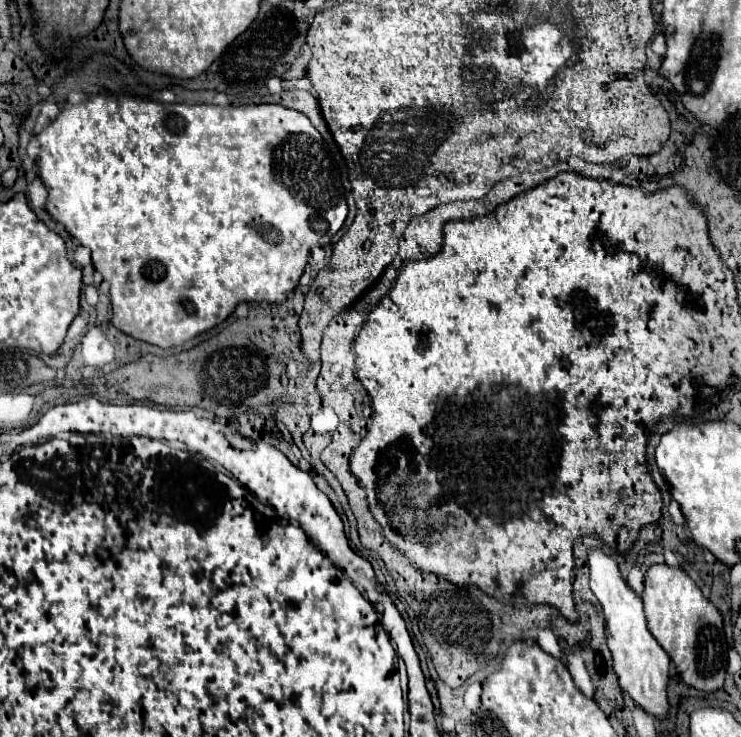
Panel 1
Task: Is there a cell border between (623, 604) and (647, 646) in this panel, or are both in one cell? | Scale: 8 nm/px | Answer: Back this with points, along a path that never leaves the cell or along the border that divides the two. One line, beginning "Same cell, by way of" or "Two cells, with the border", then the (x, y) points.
Same cell, by way of (639, 627)

